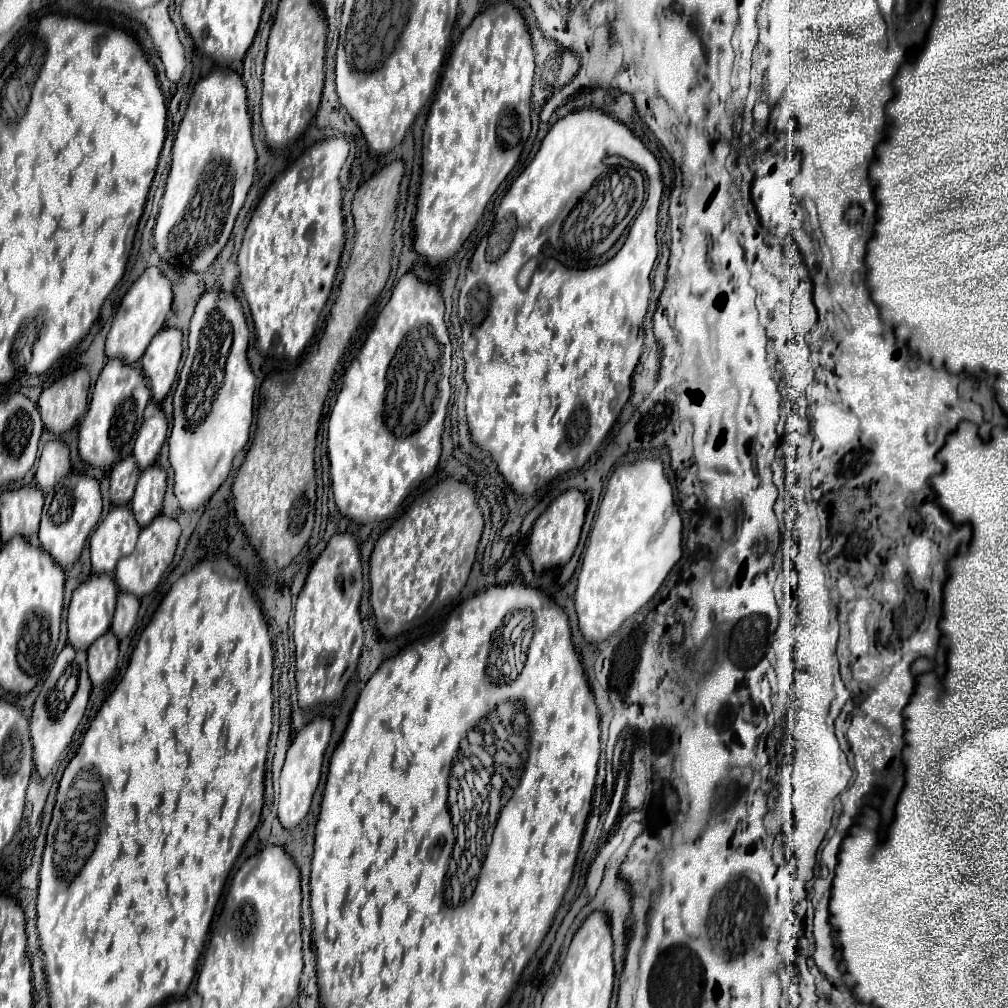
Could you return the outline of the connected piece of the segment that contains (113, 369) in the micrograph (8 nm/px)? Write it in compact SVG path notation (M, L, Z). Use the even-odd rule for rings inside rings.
M118 358L108 360L108 364L102 368L102 372L96 380L88 412L80 422L80 434L78 434L78 438L80 438L80 442L78 442L80 458L84 462L92 464L92 466L112 466L114 462L122 460L122 456L130 456L132 448L134 448L138 428L142 424L142 412L144 412L148 402L150 402L150 380L146 380L142 368L128 366L124 360L118 360Z

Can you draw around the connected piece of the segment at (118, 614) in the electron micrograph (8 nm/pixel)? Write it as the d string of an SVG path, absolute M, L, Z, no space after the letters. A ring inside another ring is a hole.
M126 592L118 594L118 604L116 604L116 612L114 612L114 620L110 630L118 636L118 638L126 638L136 622L138 616L138 606L140 600L136 596L130 596Z

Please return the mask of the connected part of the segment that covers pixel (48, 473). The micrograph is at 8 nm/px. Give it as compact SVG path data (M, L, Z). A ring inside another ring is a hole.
M46 442L42 454L38 458L38 468L34 474L36 486L44 492L52 490L60 478L70 472L70 458L68 446L64 442Z

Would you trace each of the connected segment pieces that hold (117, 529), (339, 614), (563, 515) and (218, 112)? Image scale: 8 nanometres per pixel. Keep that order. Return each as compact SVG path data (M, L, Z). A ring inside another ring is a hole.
M114 506L90 536L92 570L98 574L114 574L116 562L128 556L140 534L140 526L128 506Z
M334 534L318 556L314 566L306 576L306 584L294 604L294 644L296 644L296 682L298 682L298 702L306 710L318 702L332 702L342 696L342 690L356 670L364 628L360 620L360 596L362 596L362 566L358 542L352 534Z
M576 488L560 494L538 516L538 520L532 526L532 534L530 534L530 558L532 558L532 566L534 566L536 574L550 570L550 568L560 568L572 558L576 544L580 540L584 516L586 516L586 500L584 500L584 494Z
M214 70L194 86L192 98L188 102L186 114L180 122L180 130L174 140L172 166L154 226L154 244L160 258L178 268L204 272L220 254L220 250L226 246L234 220L254 182L254 172L256 172L256 150L252 146L246 86L238 72Z

